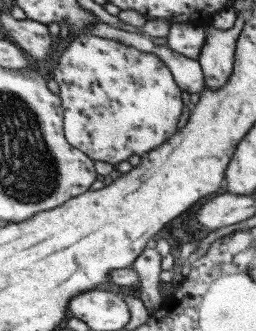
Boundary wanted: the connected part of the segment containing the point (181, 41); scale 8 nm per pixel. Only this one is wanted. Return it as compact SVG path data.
M173 23L170 35L167 36L167 46L174 52L199 60L204 43L206 43L206 29L189 23Z

